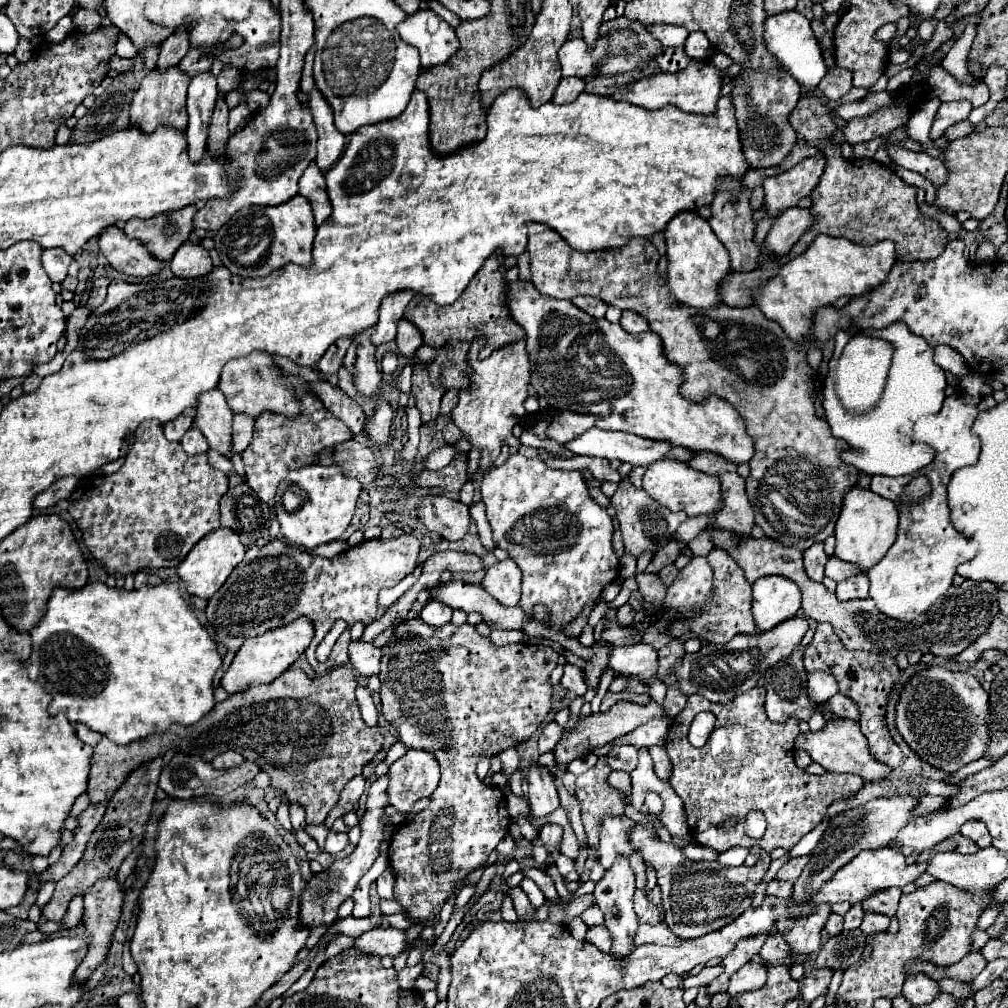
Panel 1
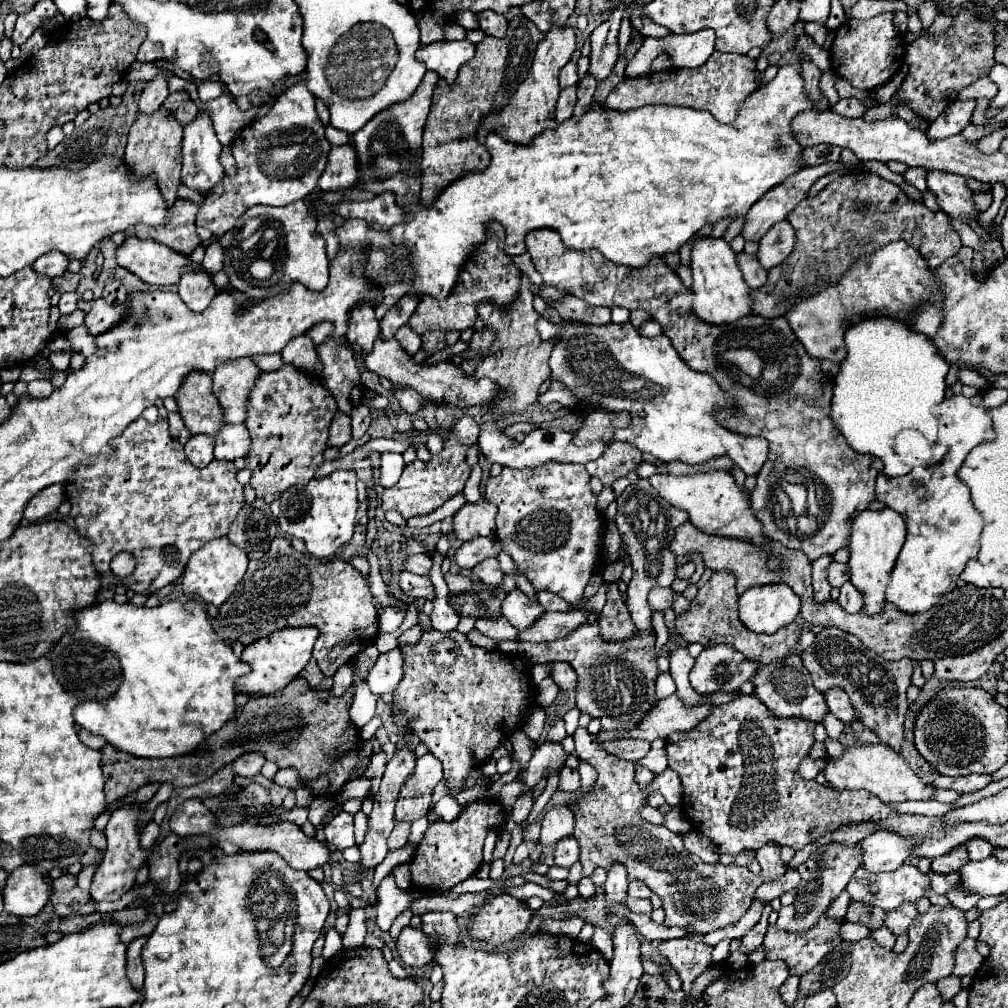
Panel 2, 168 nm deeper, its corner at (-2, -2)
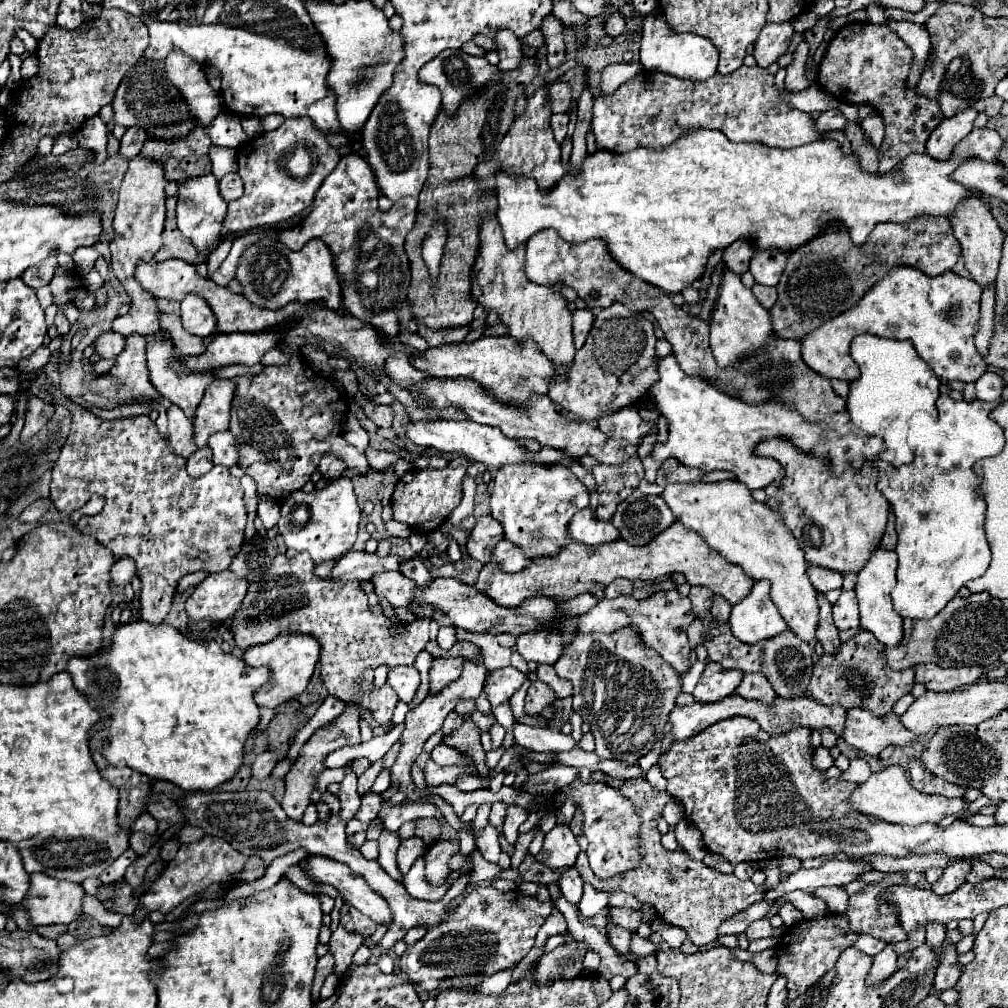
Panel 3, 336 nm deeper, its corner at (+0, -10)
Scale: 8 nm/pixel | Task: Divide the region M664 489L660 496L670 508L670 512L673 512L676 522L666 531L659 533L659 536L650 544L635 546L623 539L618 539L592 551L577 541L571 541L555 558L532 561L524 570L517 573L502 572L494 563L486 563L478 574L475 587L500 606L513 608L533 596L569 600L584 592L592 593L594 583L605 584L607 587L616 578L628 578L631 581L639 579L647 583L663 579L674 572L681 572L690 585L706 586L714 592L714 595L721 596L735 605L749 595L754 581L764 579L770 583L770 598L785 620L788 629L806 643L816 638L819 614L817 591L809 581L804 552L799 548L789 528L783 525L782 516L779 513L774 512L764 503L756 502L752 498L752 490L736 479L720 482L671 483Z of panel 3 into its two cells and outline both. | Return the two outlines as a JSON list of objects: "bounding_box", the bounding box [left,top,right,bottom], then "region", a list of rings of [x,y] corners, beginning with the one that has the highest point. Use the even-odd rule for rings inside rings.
[{"bounding_box":[660,479,819,643],"region":[[[736,479],[671,483],[664,489],[660,496],[676,521],[697,532],[710,548],[743,568],[753,581],[767,580],[770,598],[788,629],[806,643],[816,638],[819,614],[817,591],[809,581],[804,552],[789,528],[783,525],[779,513],[764,503],[756,502],[752,498],[752,490]]]},{"bounding_box":[474,521,754,608],"region":[[[676,521],[646,546],[635,546],[618,539],[592,551],[577,541],[571,541],[555,558],[532,561],[517,573],[502,572],[494,563],[486,563],[474,585],[500,606],[513,608],[533,596],[569,600],[584,592],[592,593],[594,583],[607,587],[616,578],[628,578],[631,581],[639,579],[647,583],[663,579],[674,572],[684,574],[690,585],[706,586],[714,595],[721,596],[732,605],[746,598],[754,584],[753,578],[747,576],[743,568],[727,561],[721,553],[710,548],[697,532]]]}]

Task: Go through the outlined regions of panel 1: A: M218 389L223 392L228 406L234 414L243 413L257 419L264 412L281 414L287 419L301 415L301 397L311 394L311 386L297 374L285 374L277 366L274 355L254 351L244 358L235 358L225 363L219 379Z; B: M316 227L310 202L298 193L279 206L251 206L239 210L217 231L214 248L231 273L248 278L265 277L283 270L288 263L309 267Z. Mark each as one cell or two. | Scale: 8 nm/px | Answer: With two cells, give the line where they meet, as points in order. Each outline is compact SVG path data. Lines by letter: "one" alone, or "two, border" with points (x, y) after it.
A: one
B: one

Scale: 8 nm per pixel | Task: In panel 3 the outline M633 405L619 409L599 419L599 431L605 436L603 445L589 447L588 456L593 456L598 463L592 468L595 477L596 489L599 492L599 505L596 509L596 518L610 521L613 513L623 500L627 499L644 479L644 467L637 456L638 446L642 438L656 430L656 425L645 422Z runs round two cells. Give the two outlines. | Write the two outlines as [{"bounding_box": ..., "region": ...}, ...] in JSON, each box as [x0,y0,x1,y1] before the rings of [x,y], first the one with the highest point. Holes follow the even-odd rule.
[{"bounding_box":[588,405,656,464],"region":[[[633,405],[619,409],[599,419],[599,431],[605,436],[603,445],[589,447],[588,456],[593,456],[595,461],[604,464],[622,464],[628,457],[637,455],[638,446],[642,438],[656,430],[656,425],[645,422]]]},{"bounding_box":[591,456,644,521],"region":[[[639,456],[628,457],[622,464],[597,463],[591,470],[599,492],[596,518],[610,521],[623,500],[627,499],[644,479],[644,467]]]}]

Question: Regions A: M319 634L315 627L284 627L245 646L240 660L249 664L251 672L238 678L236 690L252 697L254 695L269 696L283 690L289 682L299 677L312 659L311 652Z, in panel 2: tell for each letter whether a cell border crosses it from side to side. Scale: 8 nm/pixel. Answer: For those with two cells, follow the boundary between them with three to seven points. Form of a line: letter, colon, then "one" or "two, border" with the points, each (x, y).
A: one

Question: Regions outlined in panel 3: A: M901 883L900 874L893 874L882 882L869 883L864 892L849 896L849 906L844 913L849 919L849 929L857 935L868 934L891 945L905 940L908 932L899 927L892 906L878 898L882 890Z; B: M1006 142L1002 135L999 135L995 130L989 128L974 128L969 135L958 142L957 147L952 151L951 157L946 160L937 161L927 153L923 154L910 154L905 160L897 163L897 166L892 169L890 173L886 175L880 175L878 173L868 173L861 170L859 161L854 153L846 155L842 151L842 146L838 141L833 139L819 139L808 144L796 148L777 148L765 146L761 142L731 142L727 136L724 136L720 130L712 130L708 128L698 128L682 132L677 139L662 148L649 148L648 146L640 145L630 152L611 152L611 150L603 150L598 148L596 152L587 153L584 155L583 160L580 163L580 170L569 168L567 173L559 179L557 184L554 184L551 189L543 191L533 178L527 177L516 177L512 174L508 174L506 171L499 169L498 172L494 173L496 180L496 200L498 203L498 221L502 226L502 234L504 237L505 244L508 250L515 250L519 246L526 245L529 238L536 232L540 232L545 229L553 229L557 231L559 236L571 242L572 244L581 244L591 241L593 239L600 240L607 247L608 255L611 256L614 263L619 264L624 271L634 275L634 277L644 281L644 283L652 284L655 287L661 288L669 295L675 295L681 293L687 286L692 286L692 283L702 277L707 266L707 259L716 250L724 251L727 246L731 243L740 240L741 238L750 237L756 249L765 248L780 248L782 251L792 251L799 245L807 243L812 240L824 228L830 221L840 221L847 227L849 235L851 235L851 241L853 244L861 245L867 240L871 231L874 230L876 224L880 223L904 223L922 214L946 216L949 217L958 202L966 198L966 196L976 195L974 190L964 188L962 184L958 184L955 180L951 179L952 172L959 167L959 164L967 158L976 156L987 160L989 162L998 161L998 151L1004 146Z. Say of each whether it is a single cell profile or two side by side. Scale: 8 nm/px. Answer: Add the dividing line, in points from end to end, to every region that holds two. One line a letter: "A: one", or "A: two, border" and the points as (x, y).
A: one
B: one

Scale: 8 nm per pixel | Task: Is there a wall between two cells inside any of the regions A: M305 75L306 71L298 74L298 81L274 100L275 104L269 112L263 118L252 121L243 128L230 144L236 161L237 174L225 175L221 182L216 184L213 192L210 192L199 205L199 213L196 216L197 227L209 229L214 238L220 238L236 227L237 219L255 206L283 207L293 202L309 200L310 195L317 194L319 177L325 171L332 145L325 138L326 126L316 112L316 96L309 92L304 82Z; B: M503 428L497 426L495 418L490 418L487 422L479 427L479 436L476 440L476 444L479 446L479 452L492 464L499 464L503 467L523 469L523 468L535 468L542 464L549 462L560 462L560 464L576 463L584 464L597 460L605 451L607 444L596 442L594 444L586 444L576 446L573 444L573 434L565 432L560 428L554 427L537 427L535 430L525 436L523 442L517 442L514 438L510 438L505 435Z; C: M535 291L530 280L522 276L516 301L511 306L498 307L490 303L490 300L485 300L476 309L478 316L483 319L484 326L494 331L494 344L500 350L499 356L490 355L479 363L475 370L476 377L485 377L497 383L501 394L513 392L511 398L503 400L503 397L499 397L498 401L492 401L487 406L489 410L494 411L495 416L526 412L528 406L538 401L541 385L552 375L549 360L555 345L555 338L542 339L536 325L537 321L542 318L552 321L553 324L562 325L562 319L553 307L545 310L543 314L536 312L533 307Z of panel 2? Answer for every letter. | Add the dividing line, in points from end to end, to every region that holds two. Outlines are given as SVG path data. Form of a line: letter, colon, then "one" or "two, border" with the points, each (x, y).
A: one
B: one
C: one

